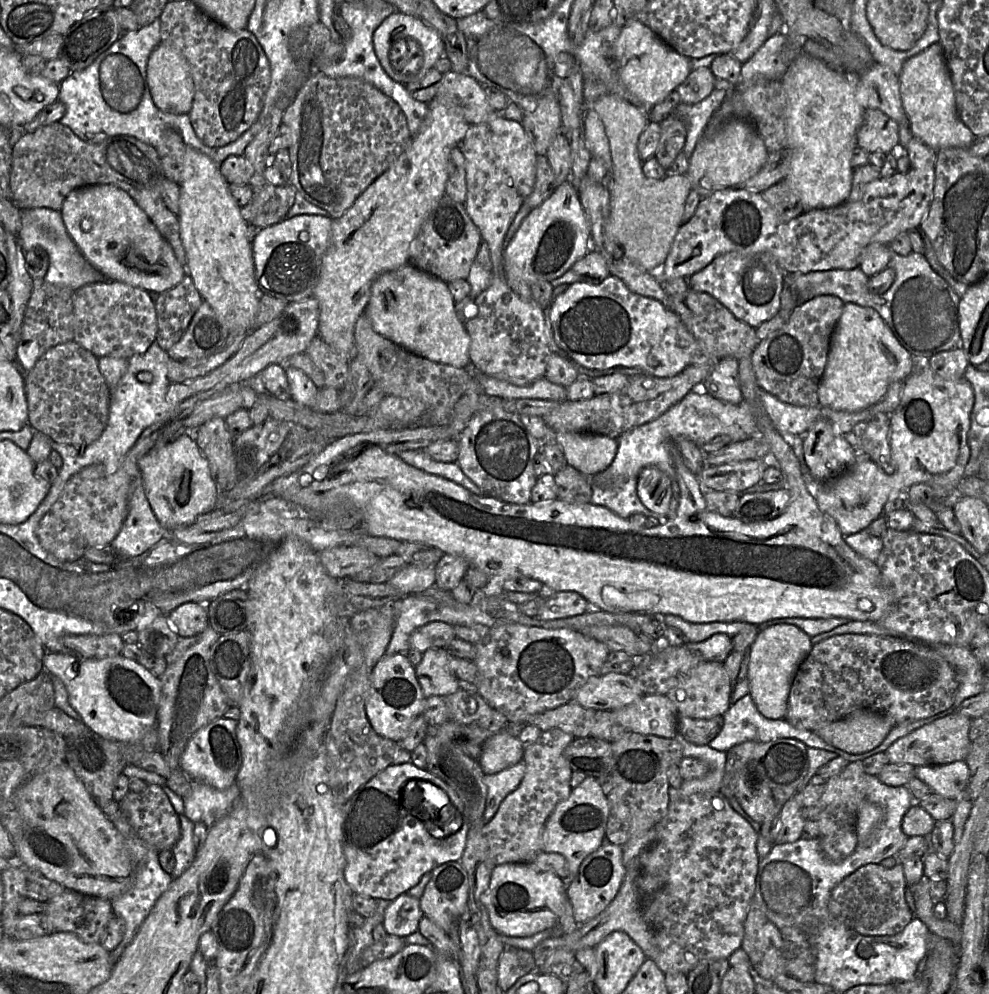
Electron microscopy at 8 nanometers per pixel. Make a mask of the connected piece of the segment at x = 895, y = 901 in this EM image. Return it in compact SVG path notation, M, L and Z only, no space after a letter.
M899 863L887 869L870 864L856 870L833 889L820 922L841 924L866 936L893 936L911 922L912 914L905 897L908 883Z

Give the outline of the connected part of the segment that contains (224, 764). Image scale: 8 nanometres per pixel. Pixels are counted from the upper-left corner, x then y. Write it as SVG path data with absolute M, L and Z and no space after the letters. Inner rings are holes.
M220 717L197 730L180 759L182 771L191 779L216 789L226 789L236 781L241 766L241 750L236 736L237 721Z

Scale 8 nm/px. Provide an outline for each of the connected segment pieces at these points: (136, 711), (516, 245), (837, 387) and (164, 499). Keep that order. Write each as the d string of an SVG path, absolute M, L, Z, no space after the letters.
M46 652L43 656L43 665L45 671L52 677L61 679L67 690L70 705L78 712L81 721L91 732L109 740L135 743L139 742L150 728L156 726L161 694L160 678L137 661L125 658L121 654L87 659L70 654Z
M571 179L559 184L553 194L539 207L530 210L516 234L504 249L504 268L509 277L520 277L531 284L538 281L552 282L567 271L580 258L591 252L590 223L580 202L578 188Z
M846 303L830 339L818 403L835 411L858 412L871 408L886 395L889 386L914 371L914 358L871 307Z
M185 433L161 448L151 449L139 459L138 467L147 499L163 527L187 527L200 515L215 509L217 486L211 475L208 460L192 433Z

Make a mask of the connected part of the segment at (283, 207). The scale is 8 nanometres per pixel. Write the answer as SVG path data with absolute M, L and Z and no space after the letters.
M289 182L281 186L263 185L256 190L247 207L242 208L246 219L256 230L281 222L293 206L296 192L297 189Z

